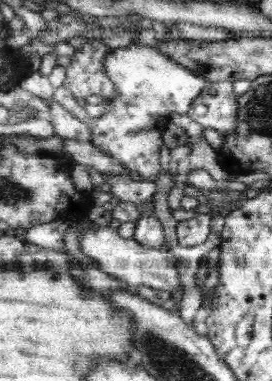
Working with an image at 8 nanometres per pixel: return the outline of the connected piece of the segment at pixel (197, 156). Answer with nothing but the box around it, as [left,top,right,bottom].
[168,112,237,211]

